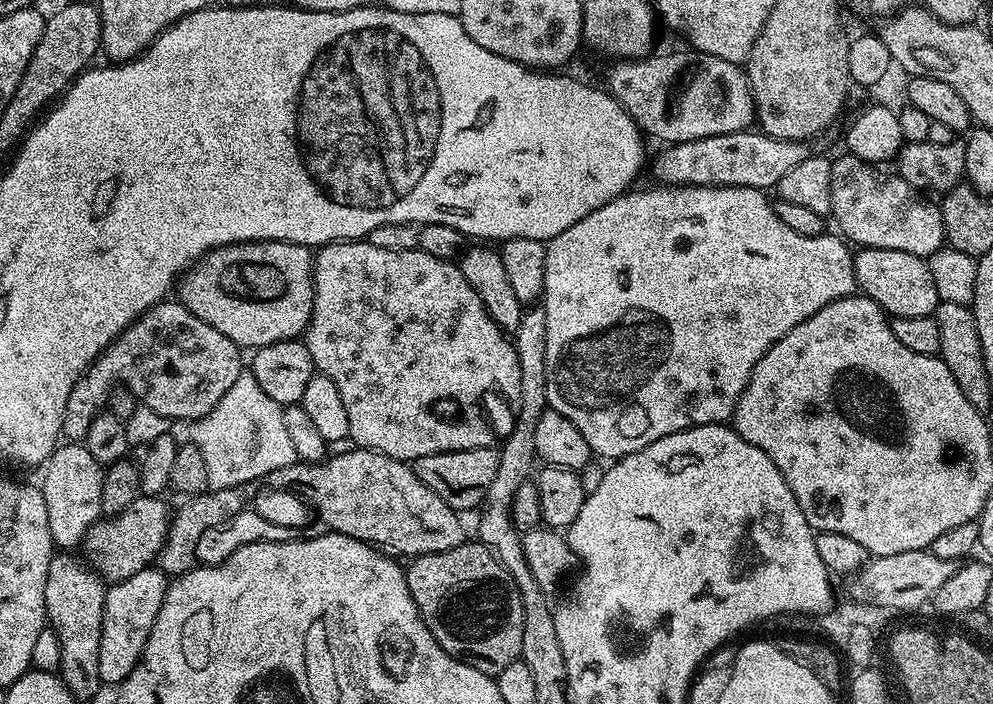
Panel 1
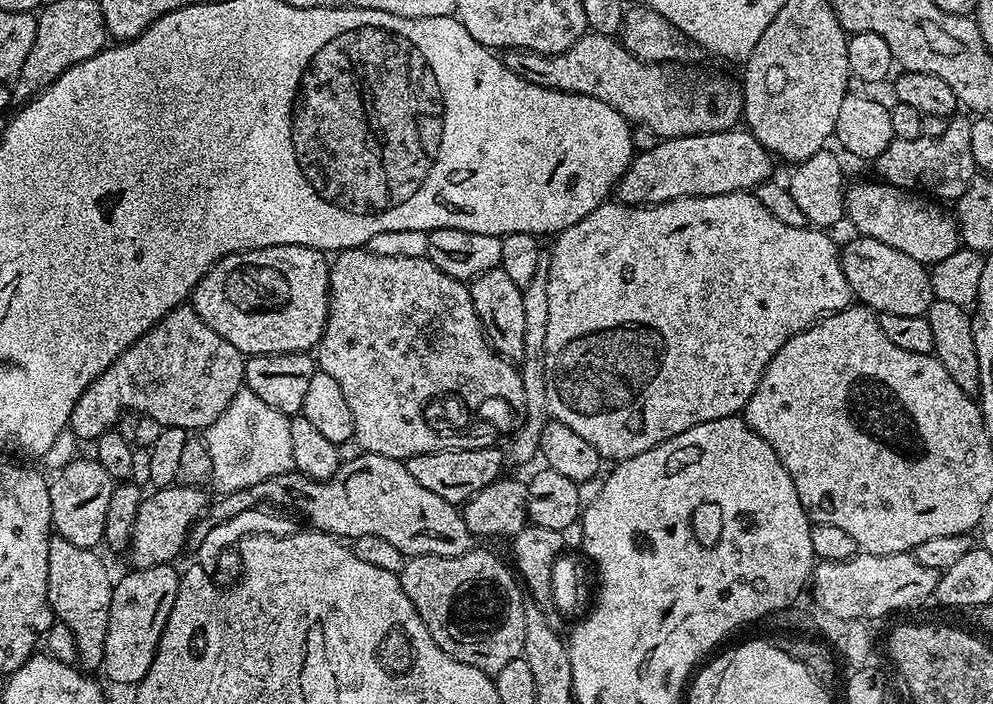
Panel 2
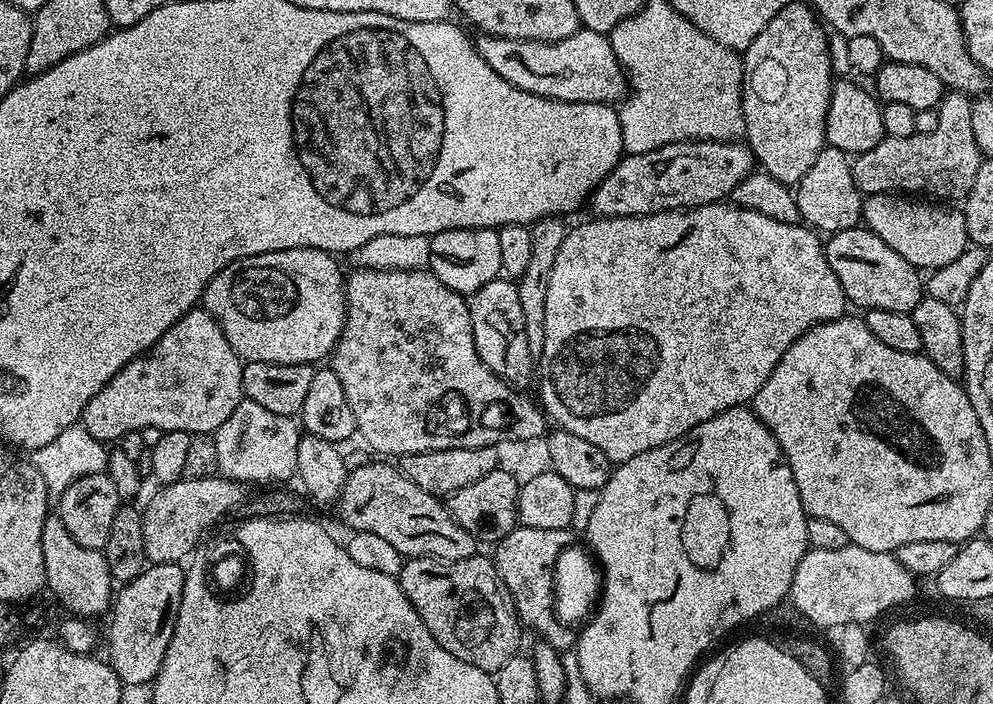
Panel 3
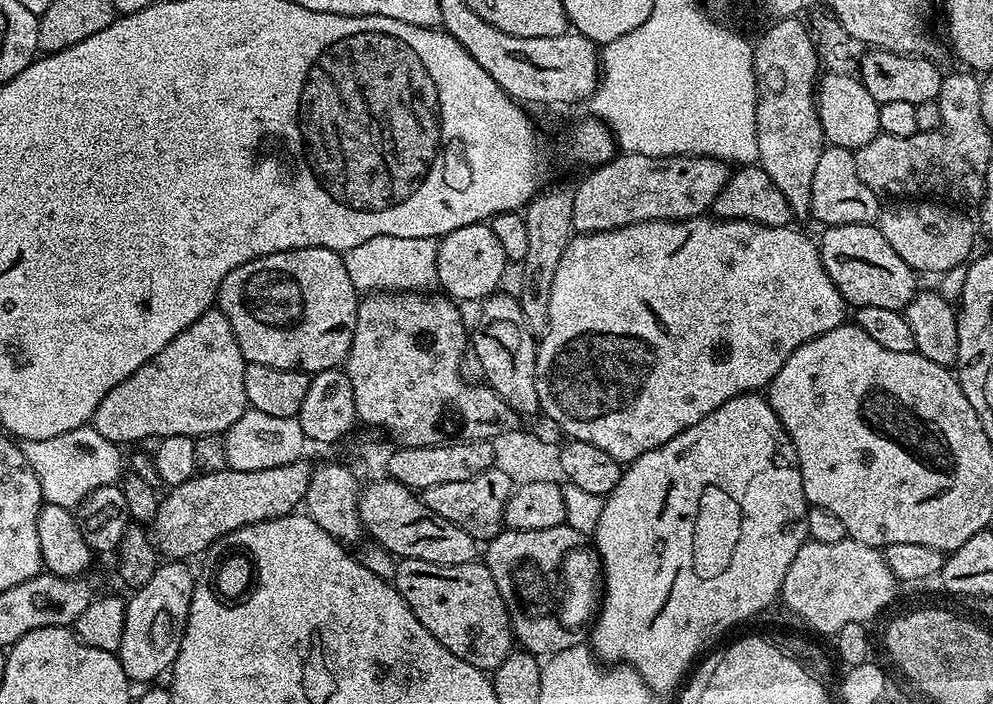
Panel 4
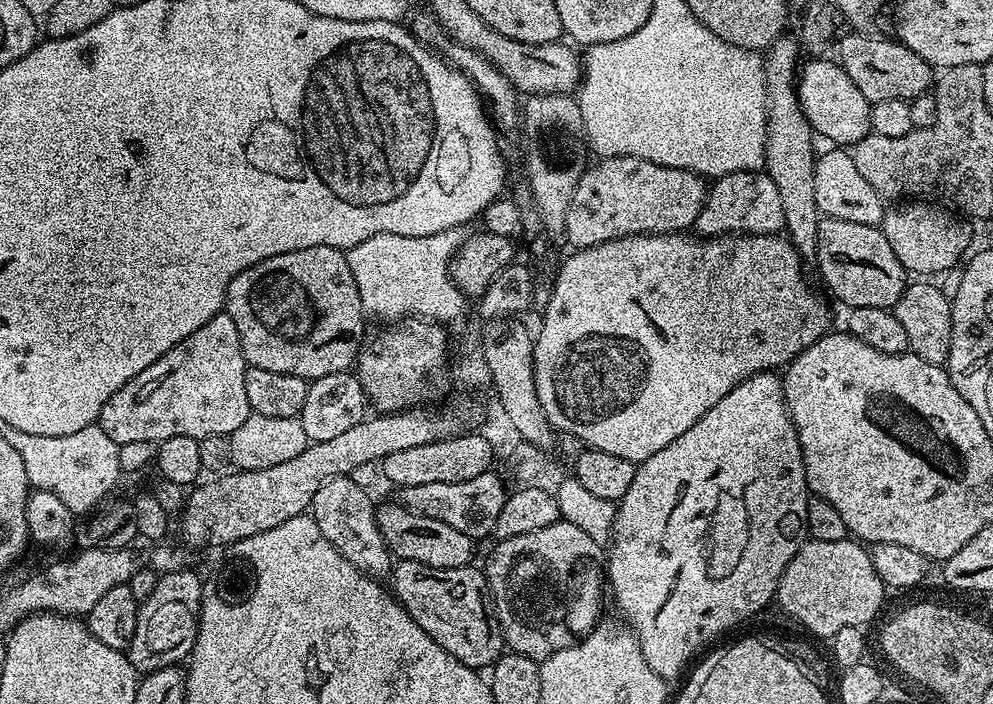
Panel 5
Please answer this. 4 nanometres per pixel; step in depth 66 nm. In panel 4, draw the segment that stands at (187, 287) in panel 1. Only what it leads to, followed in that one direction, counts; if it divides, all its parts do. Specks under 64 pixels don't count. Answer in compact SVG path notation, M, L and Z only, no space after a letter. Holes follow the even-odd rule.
M295 248L278 254L266 254L265 256L259 256L257 260L239 264L237 268L230 270L230 274L226 274L226 278L222 278L222 286L216 295L216 304L220 312L226 314L226 322L230 322L230 330L234 334L247 363L274 366L278 370L298 370L309 374L330 370L331 368L340 368L347 360L350 342L354 342L357 303L358 293L354 282L350 282L350 274L346 274L346 262L343 255L329 248Z

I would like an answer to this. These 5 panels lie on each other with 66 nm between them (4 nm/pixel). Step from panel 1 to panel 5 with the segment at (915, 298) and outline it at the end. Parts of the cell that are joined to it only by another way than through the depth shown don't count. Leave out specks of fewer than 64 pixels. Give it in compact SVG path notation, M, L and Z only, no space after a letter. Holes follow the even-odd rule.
M821 219L814 264L820 267L825 286L844 303L845 309L858 306L895 309L906 287L902 262L898 262L898 254L890 250L883 231L877 226L862 226L862 222Z

